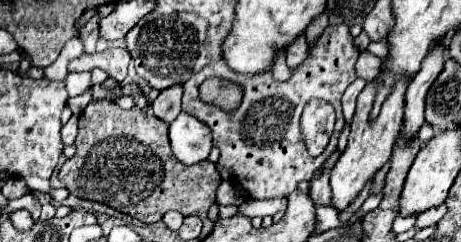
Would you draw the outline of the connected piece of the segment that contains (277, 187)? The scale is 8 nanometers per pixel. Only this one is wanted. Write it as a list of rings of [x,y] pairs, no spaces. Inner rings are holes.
[[[327,26],[323,34],[309,46],[307,58],[303,64],[293,68],[293,74],[285,82],[277,82],[273,78],[273,68],[267,68],[259,74],[239,74],[231,70],[225,58],[207,64],[201,72],[193,74],[183,84],[183,112],[205,122],[213,132],[213,144],[221,150],[217,168],[231,172],[233,180],[249,194],[249,198],[289,198],[291,192],[297,190],[301,180],[309,182],[315,170],[327,160],[327,156],[337,148],[337,136],[343,128],[343,112],[341,112],[341,96],[343,90],[357,78],[355,62],[359,58],[359,50],[353,44],[353,36],[349,34],[349,26]],[[219,76],[243,86],[243,102],[235,112],[223,112],[211,104],[205,104],[199,98],[199,86],[205,78]],[[311,98],[327,100],[335,112],[337,122],[331,134],[331,140],[323,154],[311,156],[303,144],[299,118],[301,110]]]

